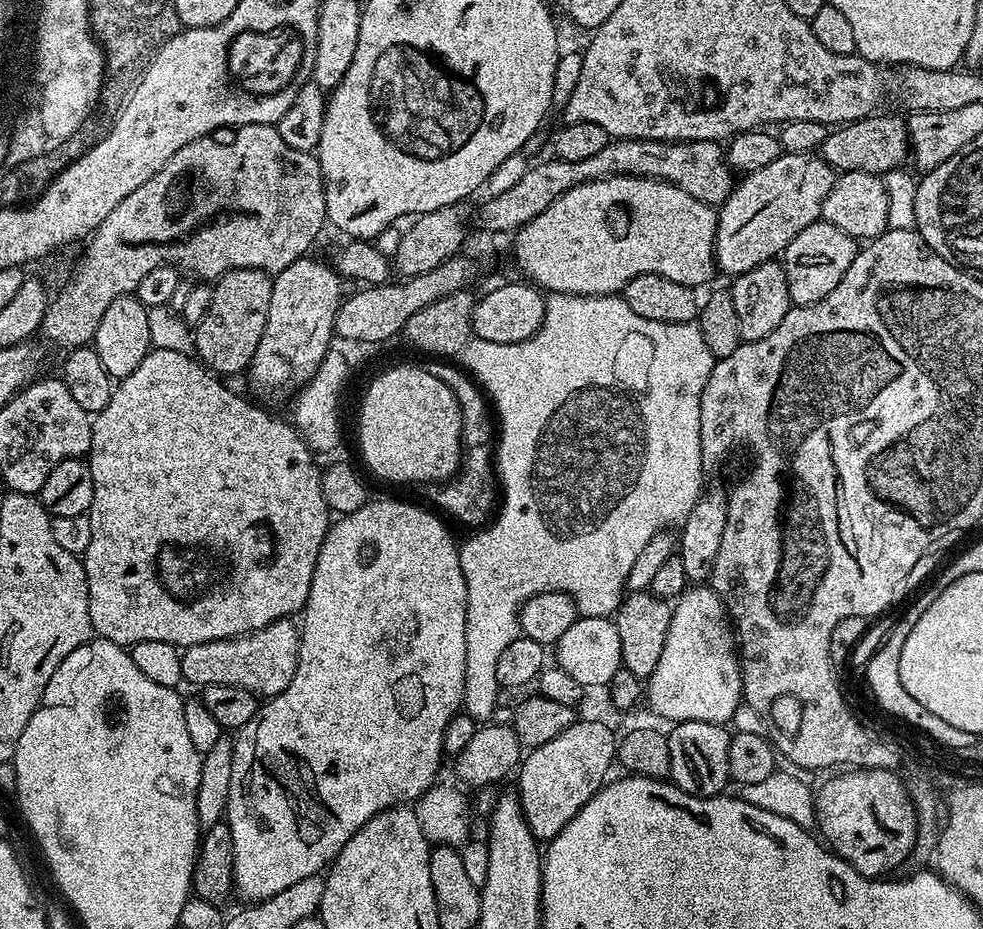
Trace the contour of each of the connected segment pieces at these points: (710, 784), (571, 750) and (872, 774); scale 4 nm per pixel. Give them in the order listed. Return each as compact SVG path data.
M682 720L671 725L672 732L667 733L670 746L671 783L691 796L719 796L730 784L730 742L729 729L714 722L694 722Z
M578 718L566 730L562 730L562 734L558 734L558 738L550 738L550 742L542 742L542 746L531 749L523 757L518 768L518 775L520 774L518 795L526 822L536 835L537 841L553 840L564 829L566 822L570 822L570 818L574 818L574 814L578 814L578 810L582 810L582 806L586 806L586 802L590 802L593 794L604 787L606 783L604 775L611 770L612 764L614 768L617 743L617 733L612 733L602 721Z
M863 769L862 776L832 776L820 792L815 793L816 828L823 843L845 862L852 864L863 876L884 878L901 863L907 861L908 855L916 841L916 825L918 813L912 803L912 798L905 795L903 783L895 782L888 776L887 769Z

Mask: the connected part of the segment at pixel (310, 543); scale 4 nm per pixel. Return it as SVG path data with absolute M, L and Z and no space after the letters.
M153 347L146 358L142 358L138 370L113 387L110 402L106 402L103 410L95 413L92 448L86 457L94 482L94 498L86 513L92 533L82 551L82 559L88 579L92 631L101 640L123 646L138 642L170 642L183 650L202 642L247 636L276 620L287 620L304 611L318 554L330 527L330 509L322 494L321 465L316 465L317 457L296 431L294 423L284 421L280 416L271 416L266 409L235 396L223 383L227 384L205 368L199 359L178 350Z

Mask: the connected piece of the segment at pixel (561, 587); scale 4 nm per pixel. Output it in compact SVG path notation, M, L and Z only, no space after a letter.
M553 292L544 301L543 326L528 340L514 342L513 344L503 344L502 342L486 342L485 340L473 338L469 340L467 346L464 348L462 353L462 361L463 360L465 364L463 364L463 367L475 377L479 387L490 397L491 403L494 405L495 415L498 417L498 443L494 448L494 467L496 469L498 488L502 493L502 499L499 501L498 511L495 513L490 526L484 526L479 530L473 531L476 533L474 533L465 544L461 543L459 545L462 574L466 578L466 590L468 591L466 594L466 686L464 687L464 702L462 708L463 711L468 713L475 721L488 722L495 717L492 715L495 714L496 703L499 702L500 695L502 695L502 689L498 682L498 674L496 673L498 670L498 658L502 655L502 650L506 650L506 646L510 646L510 642L514 642L522 634L520 631L520 607L530 598L534 598L543 592L564 592L567 596L572 598L572 601L576 604L576 611L580 616L611 617L616 609L620 607L621 599L625 595L630 566L634 566L634 561L638 559L638 554L642 554L642 549L646 547L646 542L650 542L650 538L654 538L654 534L663 532L669 526L672 526L668 524L673 524L673 526L683 524L686 517L690 514L690 510L694 510L694 506L699 502L702 489L705 487L703 484L704 475L706 475L704 459L702 458L702 446L700 445L700 399L702 398L702 390L706 386L706 378L710 378L710 370L714 363L714 357L710 346L706 346L706 338L702 338L702 330L700 329L699 323L675 324L674 322L654 322L650 318L642 318L638 314L634 314L634 310L630 310L630 306L624 301L623 295L620 294L615 296L575 296L569 292Z

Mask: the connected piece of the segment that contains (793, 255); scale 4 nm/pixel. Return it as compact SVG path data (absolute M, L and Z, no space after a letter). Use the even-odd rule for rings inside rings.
M822 218L806 226L806 230L802 230L782 253L786 286L793 305L813 304L826 298L826 294L842 282L842 274L850 270L850 262L854 262L857 251L858 242L850 234L838 230L838 226L830 226Z

